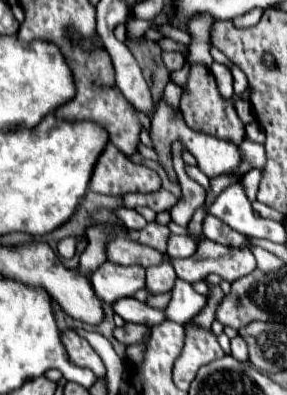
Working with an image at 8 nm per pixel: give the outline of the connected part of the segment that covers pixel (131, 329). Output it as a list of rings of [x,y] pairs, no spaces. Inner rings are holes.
[[[124,323],[122,327],[114,329],[114,337],[122,341],[124,345],[136,345],[142,343],[150,337],[152,329],[148,325],[138,325],[138,323]]]

